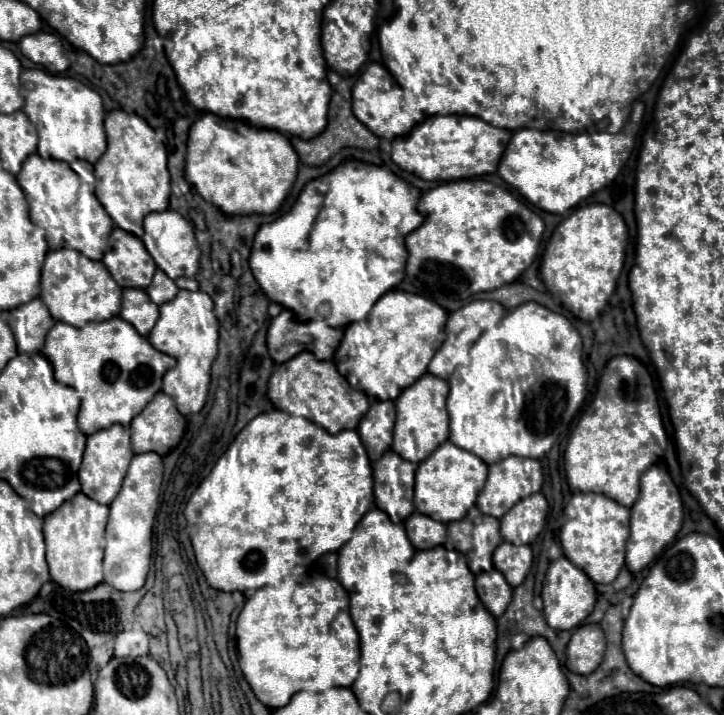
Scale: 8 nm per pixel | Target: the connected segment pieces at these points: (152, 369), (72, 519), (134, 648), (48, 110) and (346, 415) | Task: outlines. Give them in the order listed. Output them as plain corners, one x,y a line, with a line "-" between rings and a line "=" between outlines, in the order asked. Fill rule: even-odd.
121,316
103,322
89,322
83,328
55,322
49,330
43,356
51,362
57,382
71,386
81,396
77,424
83,434
109,428
111,424
129,426
131,420
161,390
163,374
175,366
175,358
159,352
=
75,494
69,502
59,506
53,514
45,516
46,561
50,579
67,590
89,590
103,582
103,548
105,548
105,526
109,508
93,502
85,494
=
131,628
115,638
115,656
145,656
149,652
147,644
149,636
141,628
=
41,68
21,72
21,96
25,98
23,112
37,126
39,156
63,162
87,160
97,162
107,150
105,140
105,110
101,96
75,78
59,78
=
307,350
277,366
269,378
267,396
279,410
305,416
307,420
325,428
329,434
337,434
347,428
355,430
369,408
367,396
349,386
349,382
337,372
333,360
315,360
315,356

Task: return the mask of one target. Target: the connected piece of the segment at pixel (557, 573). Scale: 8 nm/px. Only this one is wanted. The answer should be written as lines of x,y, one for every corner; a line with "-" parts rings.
561,556
561,558
553,560
547,570
541,598
545,604
543,614
545,614
547,624
555,630
573,630
593,612
597,592
595,592
595,584
589,580
589,576
581,568
577,568
573,562
569,562
565,556

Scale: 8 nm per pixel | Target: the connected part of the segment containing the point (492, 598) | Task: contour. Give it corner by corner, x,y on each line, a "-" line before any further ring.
489,570
485,574
475,576
475,590
483,606
493,614
501,616
511,602
513,588
505,582
503,574
499,570

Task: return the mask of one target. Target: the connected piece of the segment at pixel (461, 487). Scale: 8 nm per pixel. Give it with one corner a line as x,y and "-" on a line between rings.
449,440
443,442
427,460
419,464
415,472
415,510
443,524
461,520
469,508
475,506
477,494
487,478
487,468
489,466
479,456
455,446

